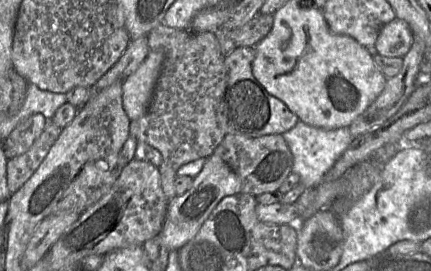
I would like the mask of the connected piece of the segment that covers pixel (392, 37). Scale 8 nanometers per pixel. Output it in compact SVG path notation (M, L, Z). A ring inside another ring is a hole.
M395 17L381 29L374 48L380 55L405 57L413 44L414 36L408 23Z

